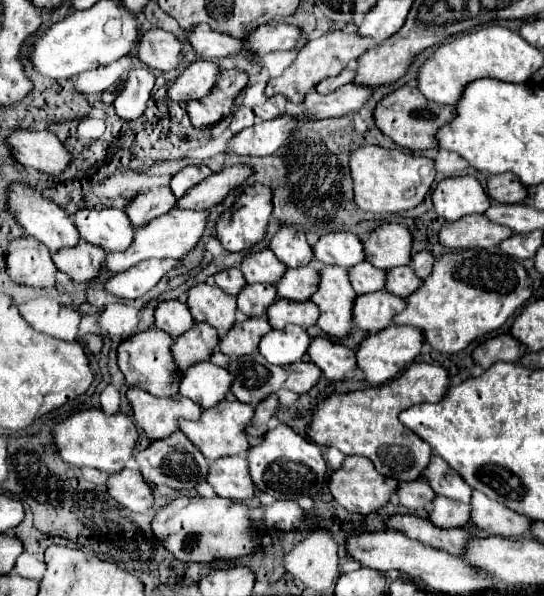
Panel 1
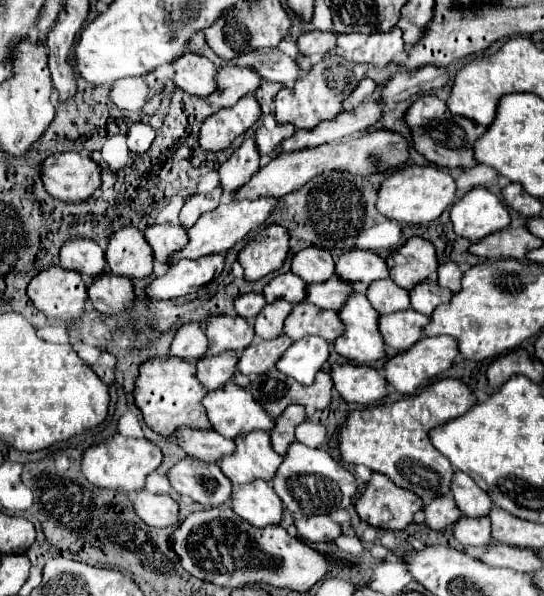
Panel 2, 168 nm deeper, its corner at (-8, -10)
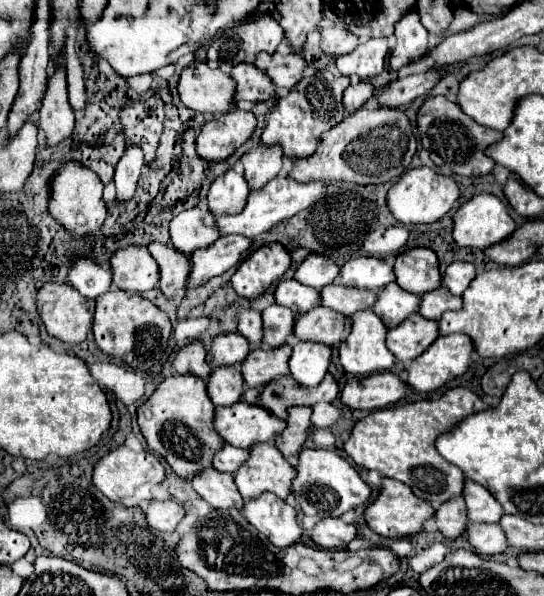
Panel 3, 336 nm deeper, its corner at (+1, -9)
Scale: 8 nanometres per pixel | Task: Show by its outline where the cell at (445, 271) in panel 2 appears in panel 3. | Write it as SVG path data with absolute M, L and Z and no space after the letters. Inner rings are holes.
M452 262L444 276L442 276L442 284L454 294L454 296L462 296L462 292L468 288L470 280L474 278L476 270L474 264L470 262Z

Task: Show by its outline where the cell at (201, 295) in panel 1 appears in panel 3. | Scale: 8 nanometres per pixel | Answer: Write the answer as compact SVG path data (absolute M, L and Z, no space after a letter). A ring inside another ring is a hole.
M218 334L212 340L212 346L208 350L208 364L212 368L216 366L232 366L246 358L248 354L248 340L242 338L242 334Z

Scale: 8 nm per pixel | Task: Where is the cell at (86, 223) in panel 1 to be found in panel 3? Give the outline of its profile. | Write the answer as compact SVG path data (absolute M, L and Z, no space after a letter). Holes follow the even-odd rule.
M124 246L110 258L112 282L120 290L144 292L158 286L158 264L146 246Z

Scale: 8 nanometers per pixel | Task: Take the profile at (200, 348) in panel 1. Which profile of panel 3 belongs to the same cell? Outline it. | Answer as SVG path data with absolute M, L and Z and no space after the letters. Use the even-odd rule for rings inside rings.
M218 366L212 370L210 378L206 378L206 390L210 400L216 406L230 406L240 400L244 392L244 380L240 368L236 366Z

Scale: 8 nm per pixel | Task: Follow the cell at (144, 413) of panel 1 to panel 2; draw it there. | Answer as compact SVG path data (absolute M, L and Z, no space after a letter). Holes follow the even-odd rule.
M181 429L175 433L175 443L187 451L187 455L207 461L207 463L219 463L223 457L231 455L235 451L235 441L225 439L217 431L189 431Z

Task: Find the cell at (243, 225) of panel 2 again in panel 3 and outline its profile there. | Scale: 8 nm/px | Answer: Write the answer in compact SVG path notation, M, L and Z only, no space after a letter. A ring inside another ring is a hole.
M276 176L272 182L268 182L268 186L264 186L264 190L256 190L256 194L252 194L252 192L248 194L248 202L246 202L246 206L240 214L224 214L224 216L216 218L216 228L220 230L222 236L244 234L246 238L256 238L258 234L268 232L278 222L288 220L294 214L298 214L300 210L304 210L310 204L318 202L322 196L324 196L324 182L300 184L292 178Z

